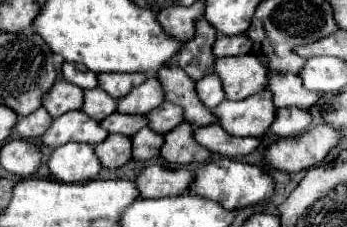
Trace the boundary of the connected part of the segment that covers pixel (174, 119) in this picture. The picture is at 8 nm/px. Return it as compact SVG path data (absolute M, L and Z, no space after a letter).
M162 103L162 107L156 107L154 111L146 113L146 119L150 129L164 135L182 123L182 109L172 103Z

